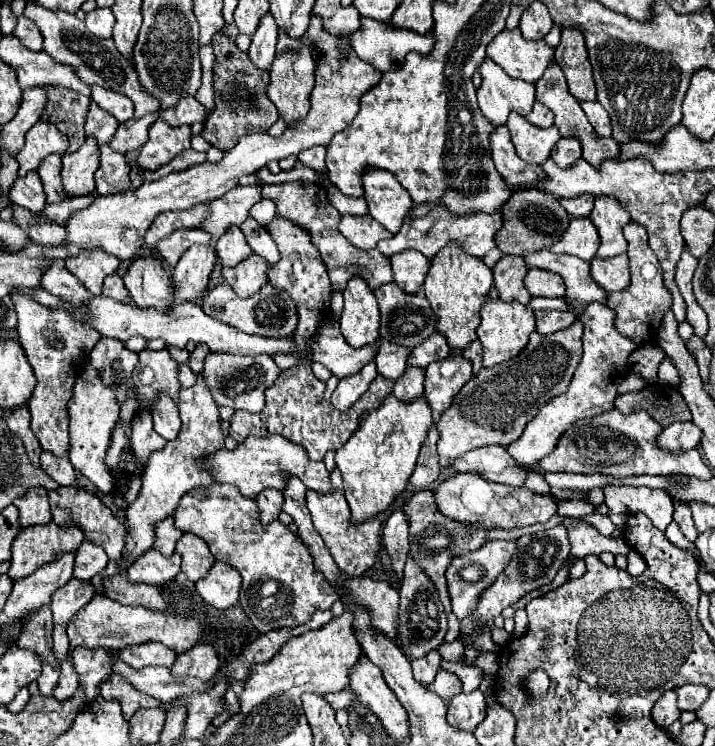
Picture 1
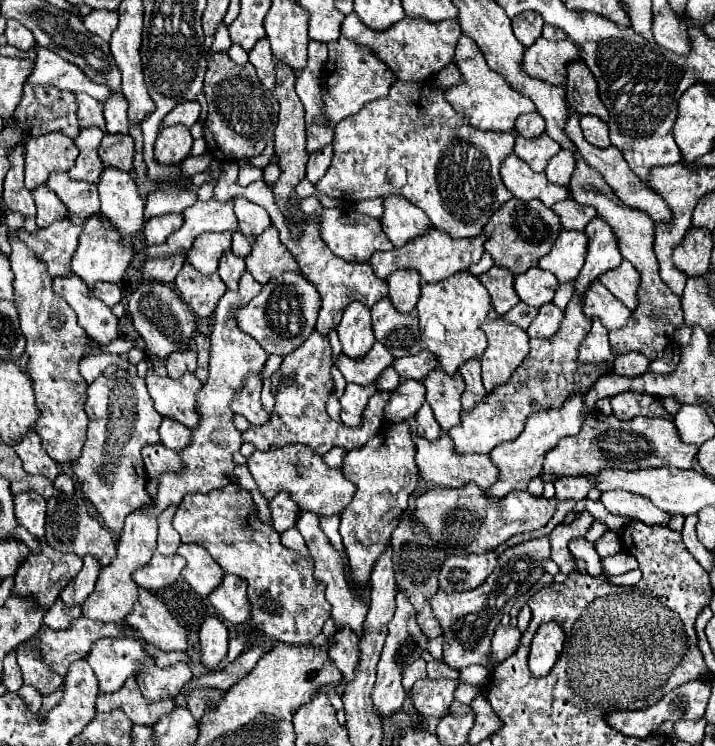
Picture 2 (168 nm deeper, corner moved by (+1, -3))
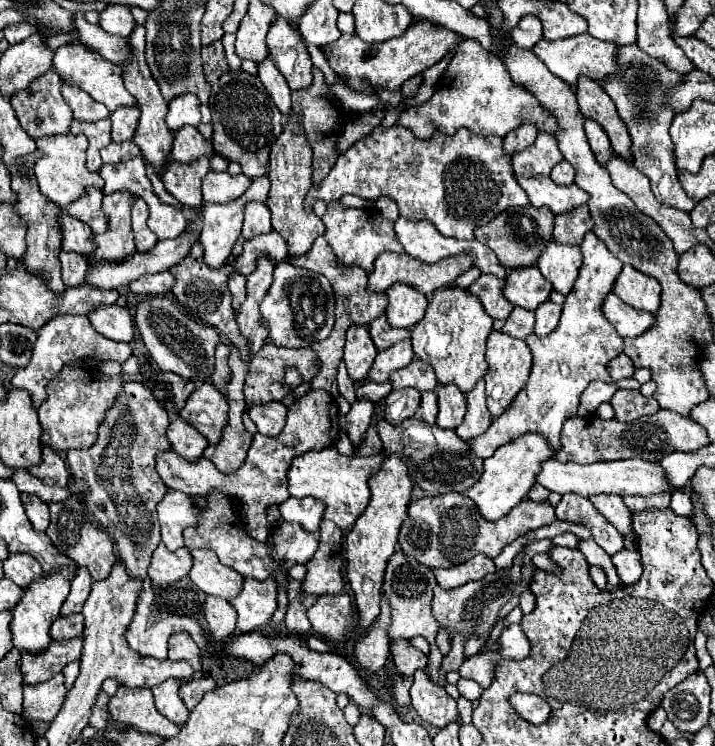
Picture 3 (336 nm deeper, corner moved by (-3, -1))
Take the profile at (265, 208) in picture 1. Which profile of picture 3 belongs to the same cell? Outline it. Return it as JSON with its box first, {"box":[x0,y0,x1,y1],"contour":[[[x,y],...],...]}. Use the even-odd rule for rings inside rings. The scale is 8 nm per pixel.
{"box":[242,203,272,239],"contour":[[[246,203],[244,205],[244,227],[242,227],[242,237],[252,239],[262,233],[272,231],[270,227],[270,211],[266,203]]]}

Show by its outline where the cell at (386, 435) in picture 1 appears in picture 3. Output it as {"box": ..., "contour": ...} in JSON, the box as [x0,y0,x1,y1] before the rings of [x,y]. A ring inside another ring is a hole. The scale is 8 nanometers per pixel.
{"box":[346,455,412,629],"contour":[[[386,455],[382,467],[370,477],[370,503],[356,519],[354,527],[346,535],[346,577],[354,591],[360,629],[370,627],[380,613],[380,589],[384,583],[384,569],[390,555],[396,551],[398,531],[408,515],[408,503],[412,497],[412,481],[408,475],[408,459],[404,455]]]}

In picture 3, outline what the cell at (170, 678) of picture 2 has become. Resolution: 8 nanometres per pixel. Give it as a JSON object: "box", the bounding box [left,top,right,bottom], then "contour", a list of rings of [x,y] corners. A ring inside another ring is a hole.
{"box":[152,679,188,723],"contour":[[[168,679],[168,681],[152,687],[156,709],[162,715],[166,715],[168,719],[172,719],[174,723],[186,723],[186,719],[188,719],[188,709],[184,705],[184,701],[178,697],[178,689],[182,683],[186,683],[186,681]]]}

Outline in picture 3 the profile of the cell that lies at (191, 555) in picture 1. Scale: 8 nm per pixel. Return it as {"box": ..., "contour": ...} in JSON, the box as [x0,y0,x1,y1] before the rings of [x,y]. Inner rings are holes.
{"box":[190,549,242,599],"contour":[[[194,549],[192,553],[192,569],[190,569],[190,579],[196,583],[198,589],[202,589],[208,595],[222,597],[222,599],[232,599],[238,595],[242,589],[242,575],[224,567],[214,551],[204,551],[204,549]]]}

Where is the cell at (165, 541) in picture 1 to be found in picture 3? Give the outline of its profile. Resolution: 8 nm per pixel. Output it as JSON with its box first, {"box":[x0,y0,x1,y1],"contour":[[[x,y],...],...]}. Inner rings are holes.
{"box":[158,489,198,551],"contour":[[[170,489],[158,503],[158,521],[162,527],[162,541],[170,551],[184,547],[182,531],[196,525],[198,507],[190,501],[190,495]]]}

